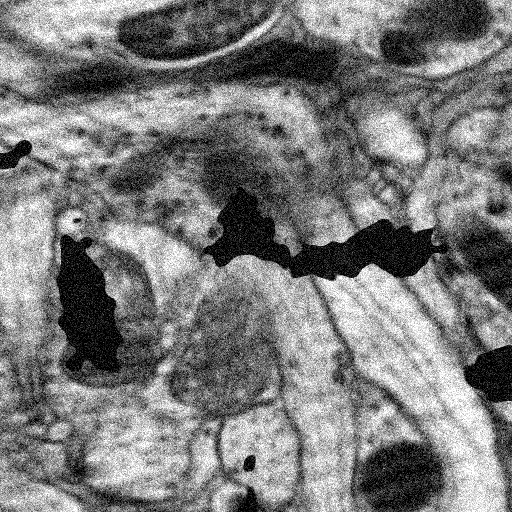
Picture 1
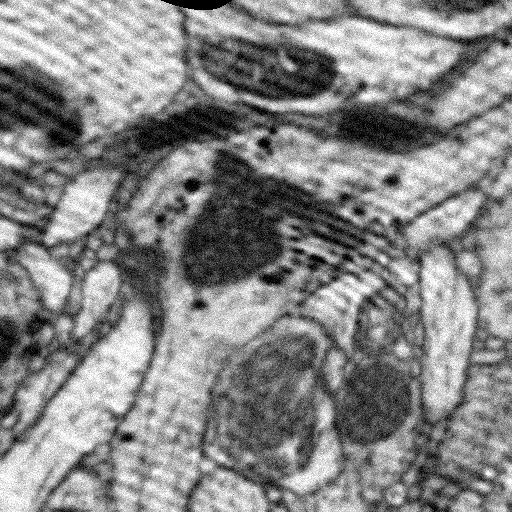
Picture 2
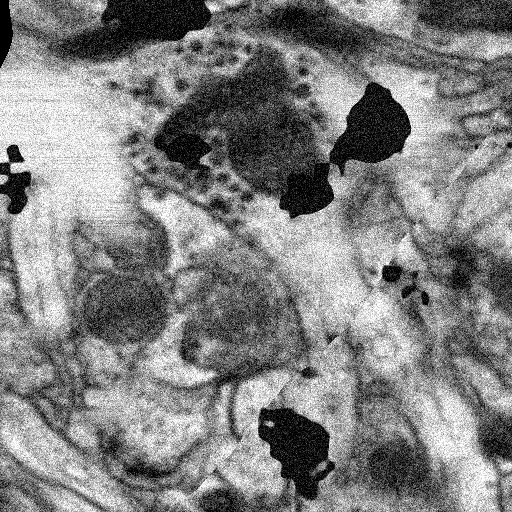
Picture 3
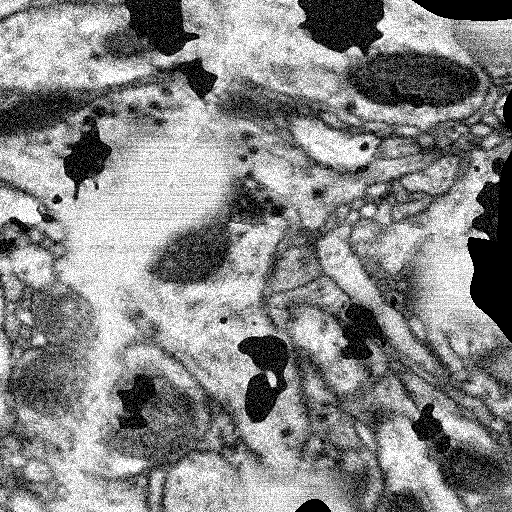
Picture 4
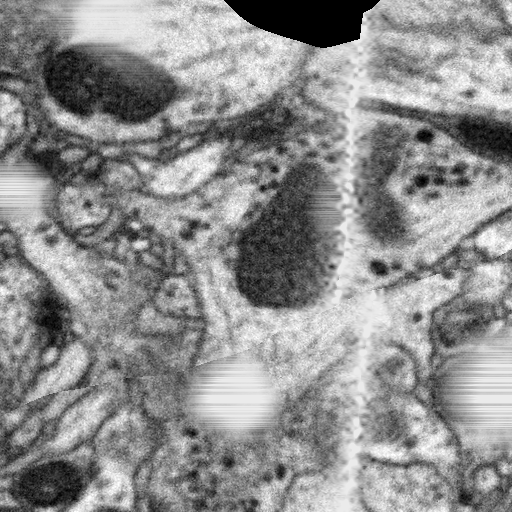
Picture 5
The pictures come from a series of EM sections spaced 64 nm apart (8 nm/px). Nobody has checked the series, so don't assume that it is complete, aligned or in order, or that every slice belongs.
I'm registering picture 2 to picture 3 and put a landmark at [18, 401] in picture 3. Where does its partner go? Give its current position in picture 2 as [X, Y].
[471, 490]

